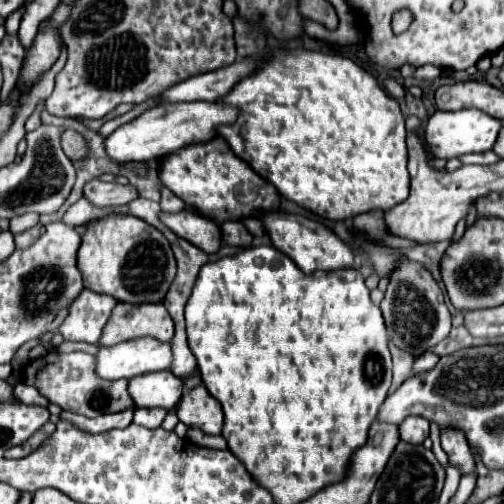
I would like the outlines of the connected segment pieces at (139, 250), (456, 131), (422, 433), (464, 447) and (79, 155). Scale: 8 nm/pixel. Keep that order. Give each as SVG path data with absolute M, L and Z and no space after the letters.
M108 214L92 224L88 224L86 234L82 236L82 244L78 250L78 270L82 272L84 286L98 294L108 294L118 302L128 304L144 304L144 302L162 302L174 276L176 276L176 260L170 250L168 240L148 222L130 216L130 214Z
M468 108L468 110L460 110L460 112L434 112L430 116L430 120L424 126L424 138L426 138L426 146L430 150L430 154L434 158L456 158L456 156L464 156L464 154L472 154L472 152L486 152L492 150L498 130L502 128L502 122L476 110L476 108Z
M410 416L400 424L400 438L404 442L412 442L414 446L422 444L428 438L428 434L430 434L430 422L426 422L424 418Z
M442 430L442 448L448 454L450 464L456 466L460 474L476 474L476 462L460 430Z
M66 130L64 136L62 136L62 146L64 146L64 152L66 156L76 162L76 160L82 160L88 156L88 146L86 146L86 140L82 134L74 132L74 130Z

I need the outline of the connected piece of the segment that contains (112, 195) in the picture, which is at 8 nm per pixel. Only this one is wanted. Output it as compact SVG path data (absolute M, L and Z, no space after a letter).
M92 180L84 186L84 196L96 206L120 206L138 198L138 188L132 184L120 186L118 182Z

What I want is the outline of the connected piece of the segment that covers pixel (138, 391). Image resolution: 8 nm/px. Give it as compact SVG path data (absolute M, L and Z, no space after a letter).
M170 370L136 376L128 382L128 392L138 408L174 410L182 398L182 382Z

